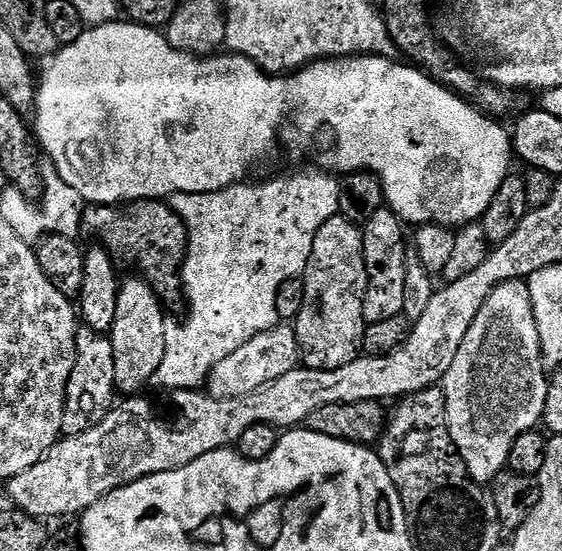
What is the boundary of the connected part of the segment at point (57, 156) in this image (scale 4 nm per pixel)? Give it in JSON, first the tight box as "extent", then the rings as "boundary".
{"extent":[35,22,515,230],"boundary":[[[114,22],[111,24],[99,24],[90,27],[77,39],[75,42],[66,44],[64,46],[58,47],[55,55],[48,57],[44,61],[45,69],[40,69],[39,72],[39,83],[35,88],[35,113],[37,112],[37,132],[35,128],[35,140],[39,145],[40,151],[45,152],[49,155],[49,160],[53,163],[53,168],[57,171],[57,176],[62,180],[63,183],[69,184],[69,188],[73,192],[78,192],[86,201],[84,202],[89,206],[128,206],[134,202],[144,202],[147,200],[159,200],[164,201],[166,198],[173,195],[174,192],[182,192],[183,194],[207,194],[208,192],[218,192],[224,188],[229,188],[232,184],[244,181],[245,176],[273,147],[277,144],[277,135],[281,132],[281,127],[284,124],[289,124],[289,128],[293,131],[293,137],[289,140],[289,148],[293,152],[301,151],[306,152],[311,159],[314,160],[316,167],[321,170],[329,170],[332,166],[333,160],[337,163],[337,168],[341,171],[341,174],[348,174],[350,172],[368,172],[376,176],[378,183],[381,184],[381,190],[385,195],[385,202],[389,211],[393,212],[398,216],[401,221],[406,225],[413,224],[412,226],[436,226],[438,228],[448,228],[450,230],[458,230],[464,224],[476,225],[480,221],[481,217],[485,215],[487,206],[491,206],[491,202],[495,198],[495,194],[499,194],[499,186],[503,186],[503,182],[511,175],[511,168],[509,168],[509,163],[514,163],[515,157],[513,154],[513,145],[511,143],[511,136],[508,131],[505,132],[496,124],[493,120],[488,120],[484,116],[486,113],[484,111],[476,112],[472,108],[472,103],[466,102],[460,95],[454,94],[448,87],[442,86],[437,83],[436,80],[430,78],[424,71],[418,70],[416,67],[410,66],[408,63],[405,64],[392,64],[391,61],[385,60],[389,58],[384,58],[382,55],[374,54],[372,56],[354,57],[354,58],[330,58],[328,60],[318,61],[315,64],[306,64],[305,67],[297,69],[296,72],[292,74],[270,74],[267,72],[262,72],[260,68],[256,65],[250,63],[245,56],[239,56],[236,54],[213,54],[208,58],[198,58],[196,56],[189,56],[185,52],[179,52],[175,50],[169,41],[165,39],[164,35],[160,31],[145,28],[141,24],[134,24],[132,22]]]}

